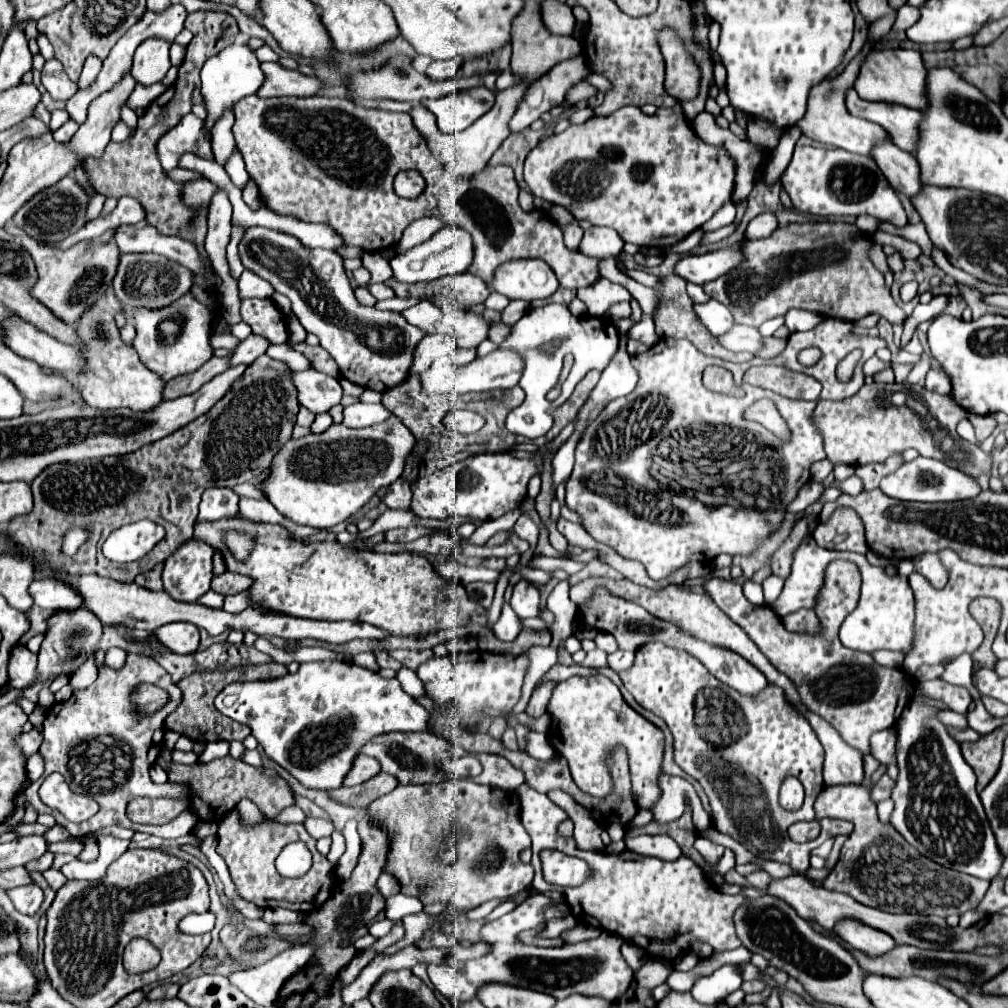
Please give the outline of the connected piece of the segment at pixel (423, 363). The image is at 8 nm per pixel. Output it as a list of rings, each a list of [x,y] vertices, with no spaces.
[[[436,334],[436,336],[424,336],[418,346],[414,348],[412,352],[412,364],[410,364],[410,370],[408,370],[408,376],[414,376],[414,374],[420,374],[424,372],[426,368],[430,368],[430,364],[434,360],[438,360],[440,356],[444,354],[450,354],[450,352],[456,352],[456,344],[454,340],[450,340],[450,336],[444,336],[444,334]]]

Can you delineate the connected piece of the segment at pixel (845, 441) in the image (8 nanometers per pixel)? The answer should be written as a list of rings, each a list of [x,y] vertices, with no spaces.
[[[894,382],[880,386],[864,384],[858,394],[838,402],[820,400],[812,414],[812,422],[824,440],[826,458],[832,466],[882,462],[894,452],[916,448],[922,456],[942,460],[954,468],[962,468],[962,472],[980,476],[992,468],[992,458],[976,444],[966,442],[956,434],[956,424],[964,416],[966,412],[954,406],[948,396],[928,392],[922,386]]]

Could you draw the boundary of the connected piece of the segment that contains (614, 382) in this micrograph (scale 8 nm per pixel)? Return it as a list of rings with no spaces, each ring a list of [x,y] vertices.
[[[620,334],[620,344],[618,344],[616,354],[612,356],[610,364],[602,372],[600,382],[590,392],[586,404],[582,406],[582,410],[578,414],[578,422],[574,426],[574,440],[580,440],[580,434],[586,428],[590,414],[600,404],[606,404],[606,402],[612,402],[620,396],[626,396],[636,388],[638,372],[634,370],[634,366],[630,362],[630,354],[626,352],[626,342],[628,342],[628,334]]]

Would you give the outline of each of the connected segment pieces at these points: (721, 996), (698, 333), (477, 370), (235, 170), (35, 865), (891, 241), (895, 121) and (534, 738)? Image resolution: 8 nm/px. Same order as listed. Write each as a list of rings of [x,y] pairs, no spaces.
[[[726,964],[718,968],[714,974],[700,978],[692,988],[692,996],[702,1004],[714,1004],[726,1000],[726,996],[736,992],[740,986],[742,968],[738,964]]]
[[[666,276],[664,278],[664,288],[662,288],[662,300],[660,300],[660,308],[656,312],[656,332],[658,336],[672,336],[672,338],[688,338],[692,340],[692,344],[708,354],[708,356],[716,356],[716,358],[722,358],[722,360],[730,360],[730,362],[746,362],[750,360],[752,356],[748,352],[742,352],[742,354],[736,354],[736,352],[730,352],[726,350],[718,340],[716,336],[710,334],[710,330],[700,322],[700,318],[696,316],[694,312],[694,300],[688,296],[686,292],[686,280],[682,280],[682,276]]]
[[[492,352],[484,358],[476,358],[466,366],[436,366],[420,374],[422,390],[426,394],[468,394],[468,392],[488,392],[496,388],[512,388],[518,384],[522,376],[522,360],[514,356],[514,352]]]
[[[234,152],[234,156],[226,162],[226,168],[224,168],[226,172],[228,172],[228,176],[230,176],[230,180],[240,188],[240,190],[244,190],[244,186],[248,184],[248,174],[246,174],[246,168],[244,168],[244,164],[242,164],[242,156],[238,156],[238,152]]]
[[[46,852],[46,856],[28,862],[24,868],[26,868],[28,872],[44,872],[44,870],[48,870],[48,868],[52,866],[52,860],[54,860],[54,854],[52,854],[52,852]]]
[[[887,235],[885,242],[892,246],[894,250],[898,250],[902,254],[902,258],[918,258],[920,252],[922,252],[916,242],[910,242],[910,240],[902,238],[902,236]]]
[[[850,90],[846,96],[846,106],[852,116],[870,120],[880,124],[894,140],[894,144],[914,154],[920,142],[920,124],[922,124],[922,112],[902,108],[898,104],[878,104],[878,102],[866,102],[862,100],[856,90]]]
[[[532,730],[526,734],[526,752],[536,760],[550,760],[554,756],[554,750],[550,748],[548,738]]]

